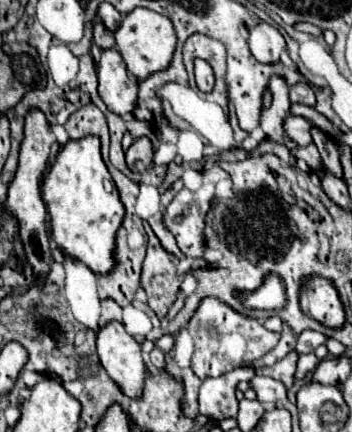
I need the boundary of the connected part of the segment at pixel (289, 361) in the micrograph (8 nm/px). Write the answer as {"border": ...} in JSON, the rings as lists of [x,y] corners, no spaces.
{"border":[[[297,351],[289,353],[289,357],[277,361],[277,363],[271,365],[271,367],[255,369],[255,373],[257,373],[257,375],[265,375],[265,377],[273,377],[273,379],[281,381],[287,389],[291,389],[293,383],[295,383],[295,363],[297,363]]]}

